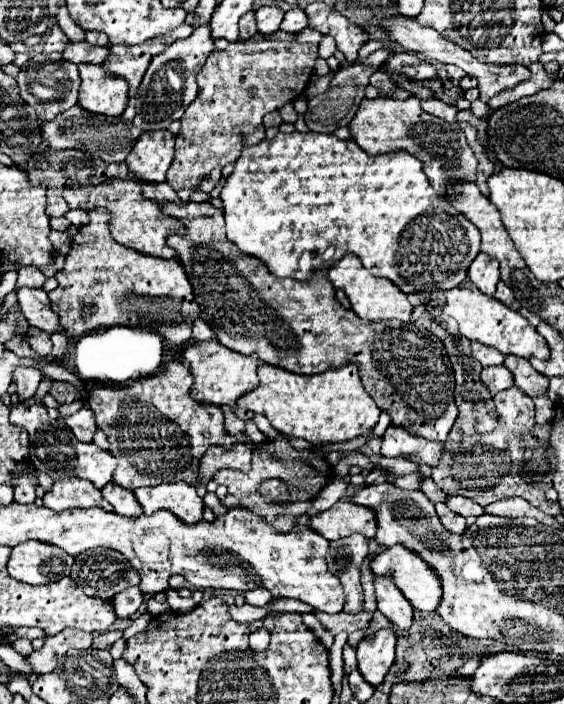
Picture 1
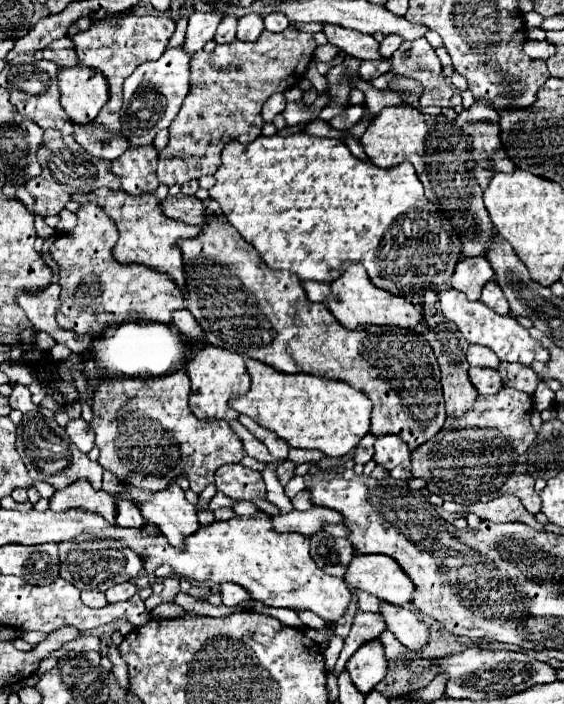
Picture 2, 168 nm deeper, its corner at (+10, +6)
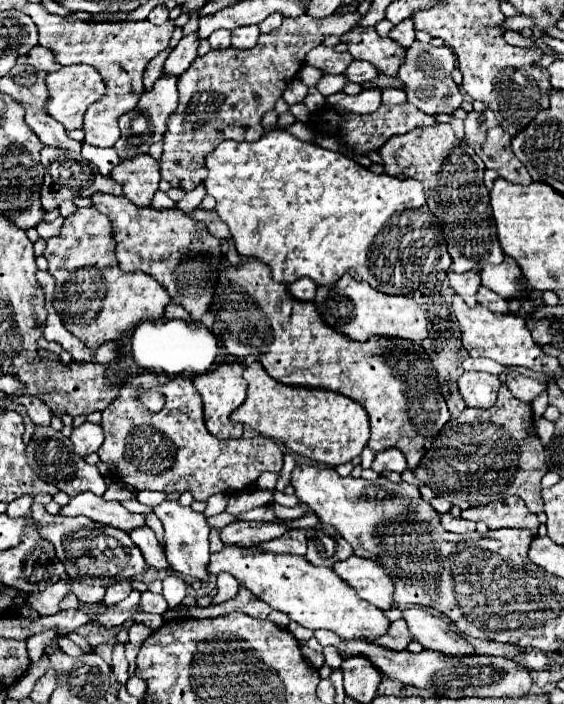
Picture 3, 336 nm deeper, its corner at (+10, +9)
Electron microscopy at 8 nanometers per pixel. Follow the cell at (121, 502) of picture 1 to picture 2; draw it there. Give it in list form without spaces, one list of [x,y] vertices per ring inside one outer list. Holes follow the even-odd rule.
[[[116,499],[116,503],[118,503],[116,525],[120,525],[120,527],[142,527],[146,523],[144,517],[140,515],[140,509],[132,501]]]

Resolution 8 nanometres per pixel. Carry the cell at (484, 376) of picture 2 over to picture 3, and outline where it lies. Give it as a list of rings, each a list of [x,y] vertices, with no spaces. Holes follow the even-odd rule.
[[[464,372],[458,378],[458,390],[466,400],[466,406],[490,408],[496,402],[500,378],[488,372]]]

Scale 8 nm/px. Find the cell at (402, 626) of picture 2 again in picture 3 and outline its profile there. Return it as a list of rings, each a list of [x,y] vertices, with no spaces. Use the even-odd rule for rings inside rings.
[[[406,608],[402,610],[402,620],[408,624],[408,632],[414,642],[422,644],[424,648],[444,652],[448,656],[466,656],[474,654],[472,646],[454,630],[450,630],[444,618],[432,616],[424,608]]]

